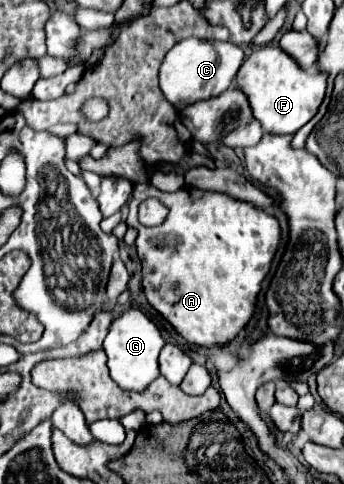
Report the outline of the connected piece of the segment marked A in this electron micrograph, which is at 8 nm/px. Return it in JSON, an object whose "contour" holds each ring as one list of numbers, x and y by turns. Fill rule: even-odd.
{"contour":[[145,181,137,183,133,189,127,225,139,231,137,253,143,263,143,289,147,299,151,307,179,331,179,335,197,345,223,345,249,323,261,291,261,281,269,273,273,253,281,241,281,229,273,215,225,193,203,191,199,187,183,187,175,193,163,193],[147,197,157,197,169,209,167,219,159,227,143,227,137,219,137,205]]}

